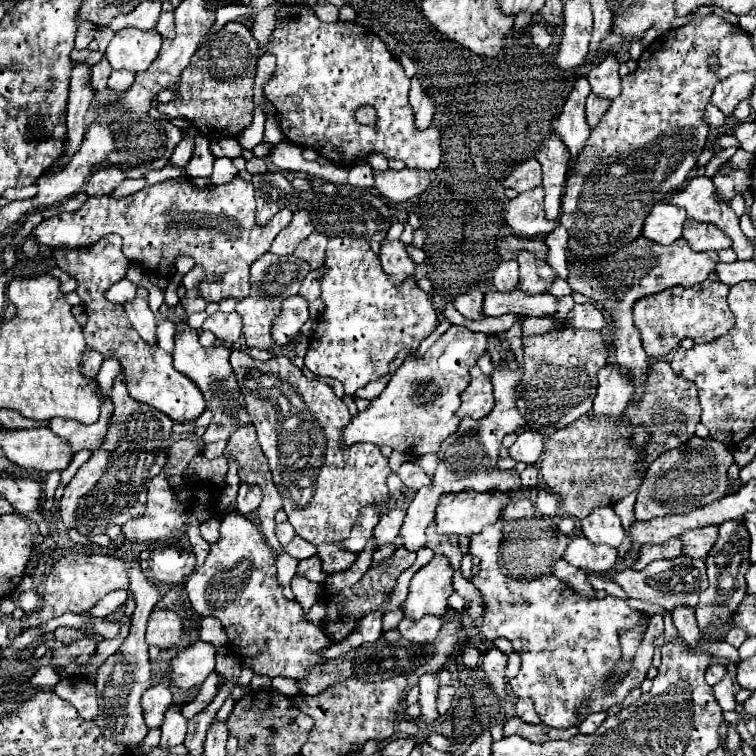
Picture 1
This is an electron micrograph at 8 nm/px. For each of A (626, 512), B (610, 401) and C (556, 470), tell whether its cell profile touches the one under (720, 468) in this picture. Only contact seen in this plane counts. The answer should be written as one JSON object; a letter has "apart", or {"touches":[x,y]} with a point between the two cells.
{"A":{"touches":[634,505]},"B":"apart","C":{"touches":[640,483]}}

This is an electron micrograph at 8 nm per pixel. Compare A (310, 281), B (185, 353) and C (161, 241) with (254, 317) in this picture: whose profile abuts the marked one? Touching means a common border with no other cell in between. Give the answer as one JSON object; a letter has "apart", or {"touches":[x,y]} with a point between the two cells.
{"A":{"touches":[302,280]},"B":"apart","C":{"touches":[249,275]}}

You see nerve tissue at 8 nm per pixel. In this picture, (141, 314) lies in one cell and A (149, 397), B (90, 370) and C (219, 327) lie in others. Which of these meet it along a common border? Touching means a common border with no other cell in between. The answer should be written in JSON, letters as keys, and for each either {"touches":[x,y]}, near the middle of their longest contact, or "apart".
{"A":{"touches":[136,330]},"B":"apart","C":"apart"}

